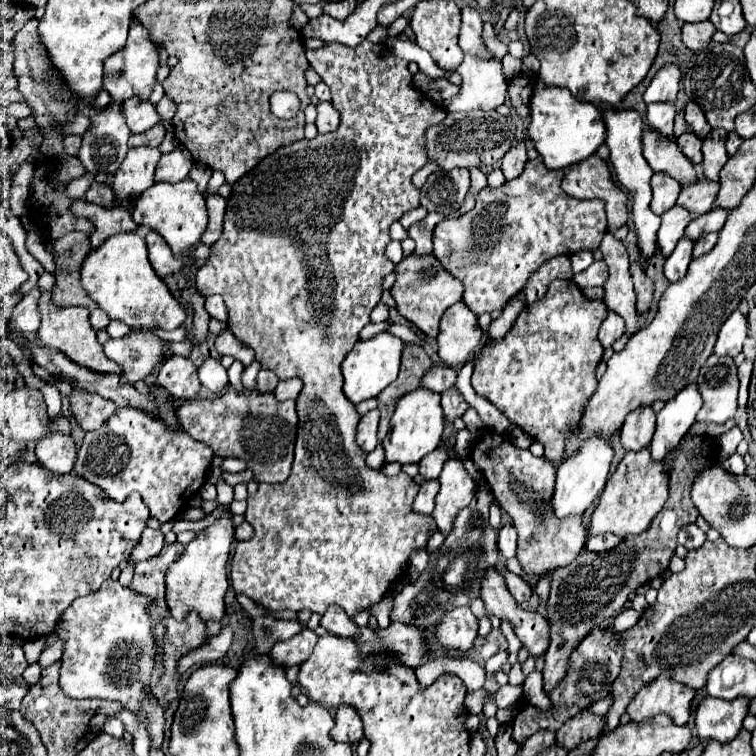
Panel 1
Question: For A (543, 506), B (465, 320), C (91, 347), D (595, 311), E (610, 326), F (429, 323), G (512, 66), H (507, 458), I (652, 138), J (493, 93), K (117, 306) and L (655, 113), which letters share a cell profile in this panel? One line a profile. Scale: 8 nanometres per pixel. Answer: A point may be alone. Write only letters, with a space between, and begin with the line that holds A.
A H
B
C
D
E
F
G
I
J
K
L

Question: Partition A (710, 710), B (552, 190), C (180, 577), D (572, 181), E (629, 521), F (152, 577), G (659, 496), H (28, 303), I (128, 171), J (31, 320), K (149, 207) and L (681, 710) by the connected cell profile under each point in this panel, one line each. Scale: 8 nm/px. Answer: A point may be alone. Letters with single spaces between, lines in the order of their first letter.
A
B
C
D
E G
F
H J
I
K
L

